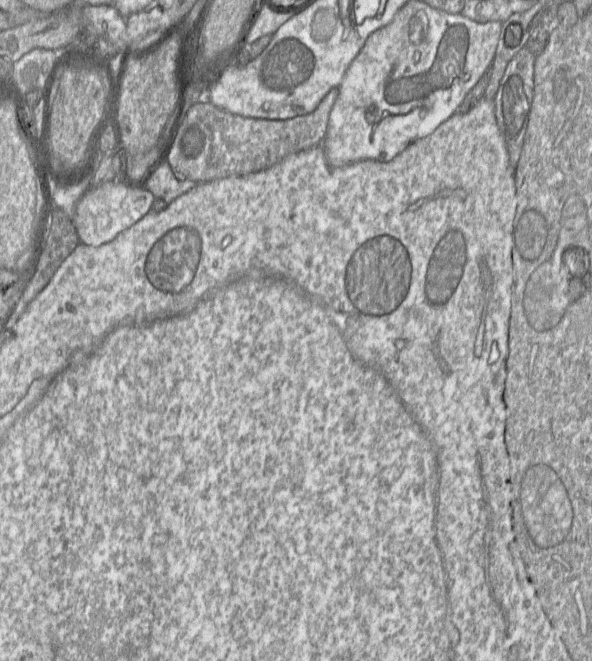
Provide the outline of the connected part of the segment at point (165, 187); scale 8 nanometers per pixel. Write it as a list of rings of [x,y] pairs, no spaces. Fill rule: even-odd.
[[[166,159],[152,174],[147,182],[146,189],[153,193],[155,197],[162,198],[169,204],[197,184],[193,180],[177,179]]]

